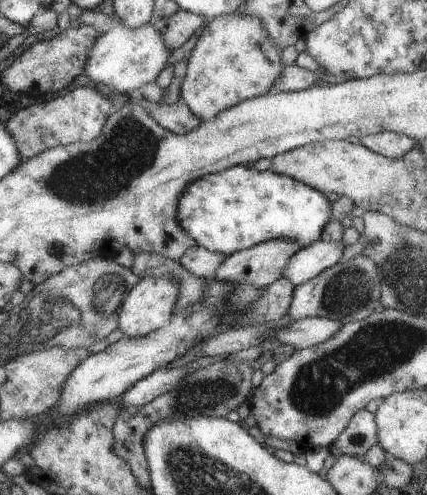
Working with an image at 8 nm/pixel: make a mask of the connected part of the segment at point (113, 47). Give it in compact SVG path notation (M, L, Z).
M153 21L140 27L124 27L116 23L107 31L100 32L87 57L84 77L94 83L108 85L109 91L122 94L134 93L148 81L154 81L166 63L166 43Z

